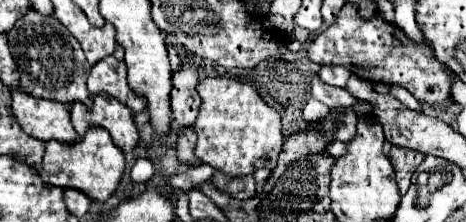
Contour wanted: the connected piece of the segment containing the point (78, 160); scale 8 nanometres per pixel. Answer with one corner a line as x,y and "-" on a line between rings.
96,127
90,133
86,133
86,139
80,139
78,143
74,143
74,147
64,147
58,141
46,143
44,161
36,169
38,169
40,177
44,179
44,183
62,187
62,189
78,189
78,191
86,193
92,201
102,203
110,195
114,195
114,191
124,175
124,167
126,167
124,153
112,143
106,129

